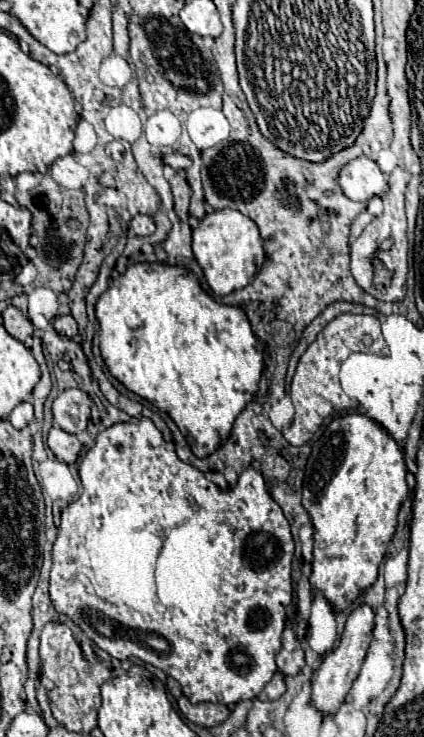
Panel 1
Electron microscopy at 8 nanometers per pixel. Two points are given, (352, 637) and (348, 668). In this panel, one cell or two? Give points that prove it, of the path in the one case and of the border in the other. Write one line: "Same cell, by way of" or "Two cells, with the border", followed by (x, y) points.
Same cell, by way of (355, 656)

